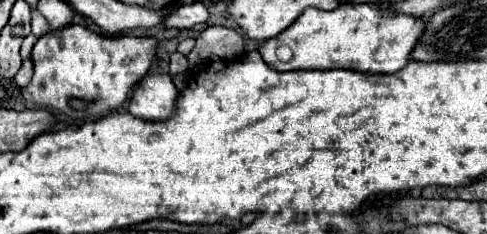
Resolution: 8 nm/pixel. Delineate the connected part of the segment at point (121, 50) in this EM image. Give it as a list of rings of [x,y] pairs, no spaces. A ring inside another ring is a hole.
[[[66,25],[42,35],[32,49],[34,75],[22,97],[38,107],[56,109],[74,119],[100,119],[116,111],[144,77],[144,37],[106,37],[82,25]],[[70,97],[92,101],[86,111],[68,107]]]

